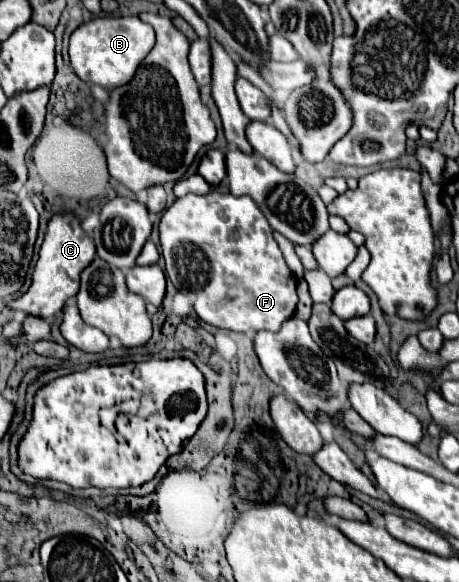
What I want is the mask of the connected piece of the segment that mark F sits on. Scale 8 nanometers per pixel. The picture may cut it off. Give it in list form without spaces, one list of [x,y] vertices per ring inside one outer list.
[[[217,190],[205,196],[187,194],[165,210],[159,232],[165,274],[177,290],[193,300],[203,322],[235,332],[277,332],[293,316],[295,276],[273,240],[267,218],[249,196],[235,198]]]

